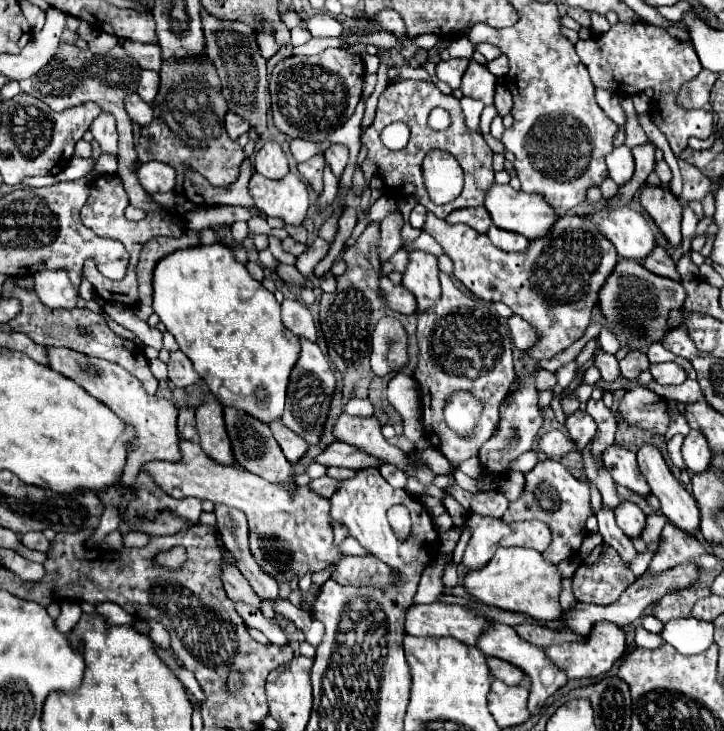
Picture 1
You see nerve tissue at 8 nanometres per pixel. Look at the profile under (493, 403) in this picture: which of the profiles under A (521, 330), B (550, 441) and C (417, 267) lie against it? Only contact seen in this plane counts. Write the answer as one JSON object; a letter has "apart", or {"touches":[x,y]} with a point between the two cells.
{"A":{"touches":[509,332]},"B":"apart","C":{"touches":[439,297]}}

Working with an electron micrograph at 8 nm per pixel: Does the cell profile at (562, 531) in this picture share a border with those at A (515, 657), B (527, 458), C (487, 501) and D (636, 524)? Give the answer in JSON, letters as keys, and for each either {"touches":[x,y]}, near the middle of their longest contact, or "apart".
{"A":"apart","B":{"touches":[532,468]},"C":{"touches":[506,510]},"D":"apart"}

